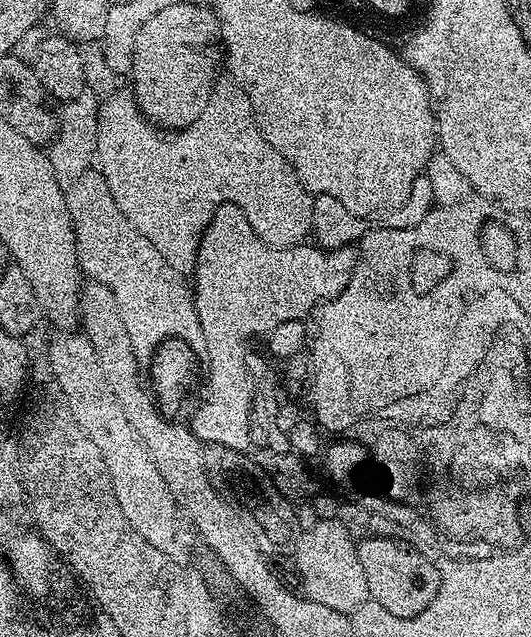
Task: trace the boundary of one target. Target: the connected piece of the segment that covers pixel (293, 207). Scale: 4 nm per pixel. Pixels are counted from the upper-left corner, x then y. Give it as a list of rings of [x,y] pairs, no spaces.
[[[224,74],[217,79],[214,90],[210,94],[210,102],[206,102],[206,110],[202,110],[202,114],[198,114],[198,118],[194,118],[194,122],[190,122],[190,126],[179,130],[161,130],[151,120],[147,120],[138,106],[136,93],[127,87],[124,88],[110,93],[106,98],[104,96],[99,101],[94,160],[98,165],[98,170],[106,178],[106,186],[110,186],[110,194],[114,194],[114,202],[118,202],[118,210],[122,210],[122,214],[126,214],[126,218],[130,218],[132,225],[138,230],[142,230],[142,234],[146,234],[146,238],[150,238],[150,243],[153,244],[154,250],[158,250],[158,254],[162,254],[162,258],[166,258],[166,262],[170,262],[170,266],[174,266],[176,272],[188,274],[195,269],[196,255],[200,249],[200,239],[204,237],[204,231],[212,220],[214,210],[223,204],[237,204],[246,214],[246,218],[253,230],[267,244],[275,248],[291,248],[292,245],[301,243],[311,233],[313,193],[304,187],[304,183],[298,178],[298,174],[290,166],[290,162],[286,162],[286,158],[282,158],[282,154],[278,154],[278,150],[274,150],[274,146],[270,146],[270,142],[266,142],[262,130],[258,130],[258,122],[254,118],[254,110],[250,106],[250,98],[244,93],[244,87],[238,82],[234,82],[231,76]]]

